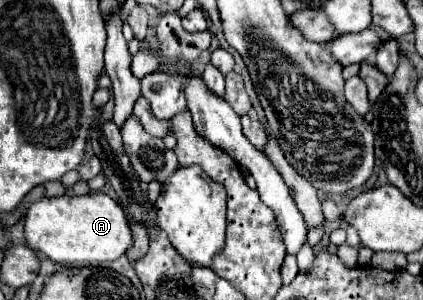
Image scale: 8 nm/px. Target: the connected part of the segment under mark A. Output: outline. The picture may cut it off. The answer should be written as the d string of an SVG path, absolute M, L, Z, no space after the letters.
M103 192L87 196L41 198L25 216L27 246L59 264L101 264L123 256L131 244L131 228L123 208Z

